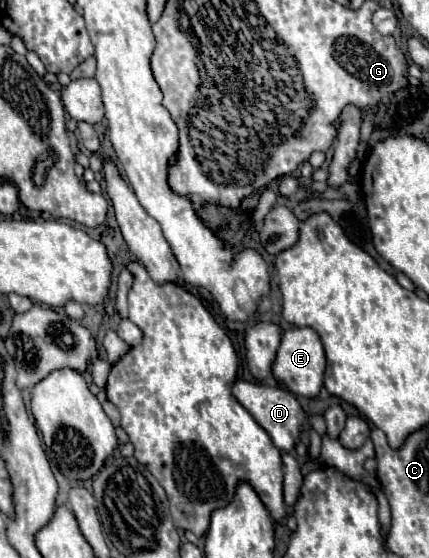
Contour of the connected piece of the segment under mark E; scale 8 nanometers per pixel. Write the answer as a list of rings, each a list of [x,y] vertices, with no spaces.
[[[293,327],[285,331],[281,337],[281,347],[273,363],[273,377],[279,387],[299,397],[317,397],[323,387],[325,365],[327,365],[327,359],[325,359],[325,351],[323,351],[319,335],[309,327]]]

